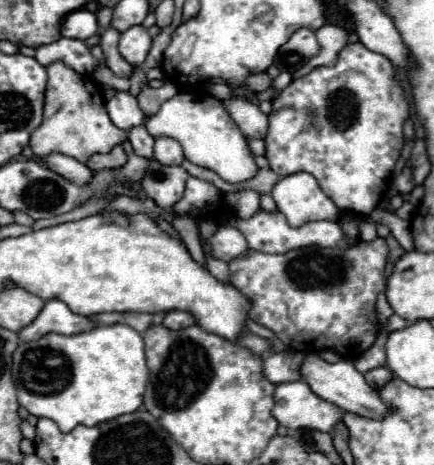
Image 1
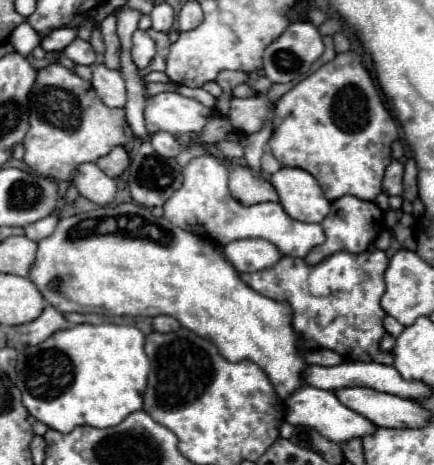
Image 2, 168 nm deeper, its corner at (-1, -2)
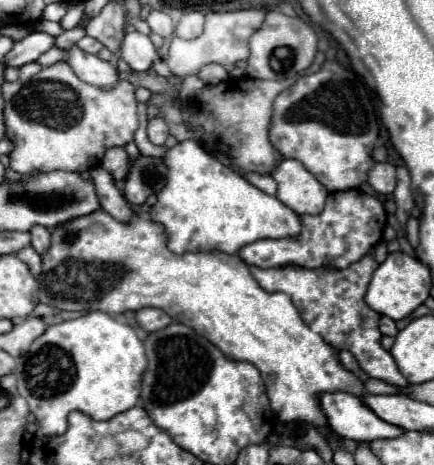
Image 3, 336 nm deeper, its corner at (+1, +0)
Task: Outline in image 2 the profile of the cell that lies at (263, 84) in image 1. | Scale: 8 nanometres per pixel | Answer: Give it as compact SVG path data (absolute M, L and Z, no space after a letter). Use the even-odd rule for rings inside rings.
M222 71L222 73L218 75L218 79L216 79L216 83L218 83L218 85L222 87L222 91L224 91L224 95L220 97L218 109L228 103L228 99L230 99L230 95L232 95L232 91L234 91L236 85L242 85L242 83L248 83L248 81L250 81L250 75L244 73L244 71Z

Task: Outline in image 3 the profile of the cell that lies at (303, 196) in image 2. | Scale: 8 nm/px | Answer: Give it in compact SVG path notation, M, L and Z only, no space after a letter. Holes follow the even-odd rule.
M284 159L272 173L278 183L278 199L298 215L316 215L324 209L326 187L300 161Z

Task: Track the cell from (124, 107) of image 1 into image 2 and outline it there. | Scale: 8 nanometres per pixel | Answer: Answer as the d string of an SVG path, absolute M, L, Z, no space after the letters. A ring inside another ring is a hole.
M92 65L92 87L110 109L126 107L126 87L120 71L110 71L104 65Z

